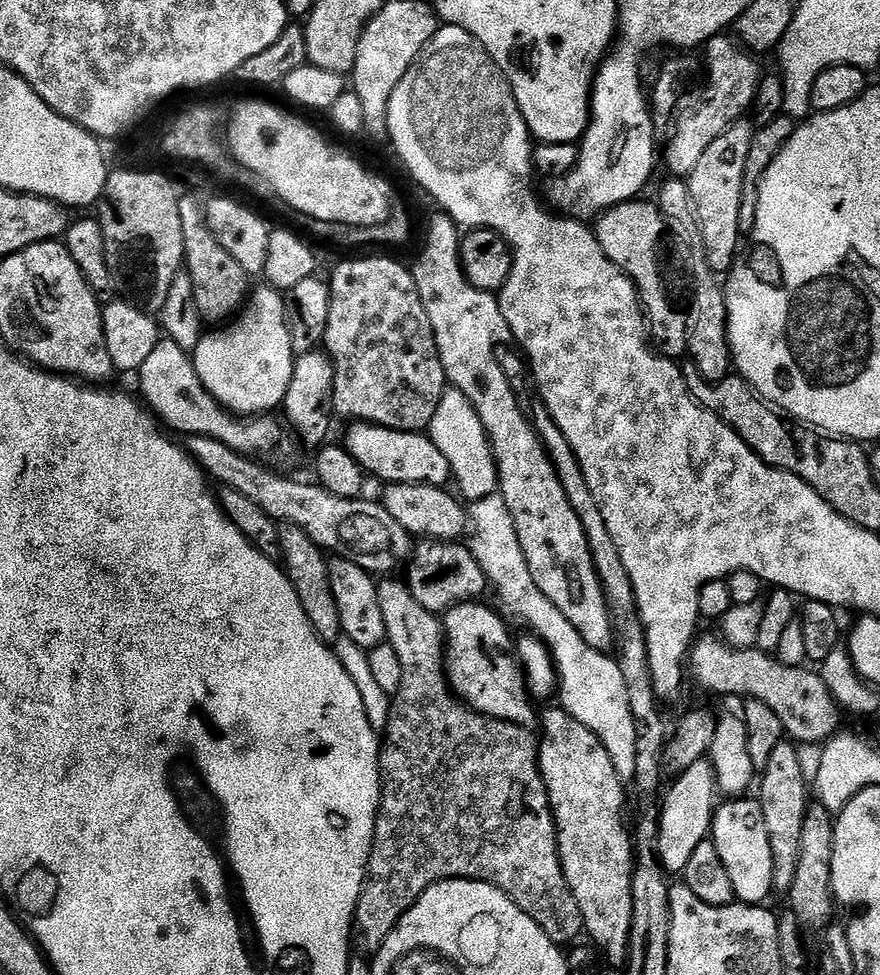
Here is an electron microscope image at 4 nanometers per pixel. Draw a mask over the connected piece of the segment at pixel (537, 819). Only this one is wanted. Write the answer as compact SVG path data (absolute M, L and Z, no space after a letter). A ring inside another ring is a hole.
M384 578L378 584L378 606L382 606L382 619L386 621L386 643L394 646L398 653L398 659L402 661L402 690L391 697L392 709L388 719L388 730L382 740L380 750L380 808L376 812L376 833L372 839L372 853L368 859L368 874L364 877L364 889L358 898L358 906L354 917L354 944L361 953L374 954L386 942L390 930L398 926L402 914L418 902L418 898L430 886L434 886L443 880L481 880L492 884L498 890L502 890L515 902L546 934L552 941L561 946L568 946L573 943L576 935L584 932L584 919L580 913L578 902L574 902L572 892L568 889L568 883L564 877L564 871L560 865L560 848L556 844L556 823L552 817L550 798L546 790L546 782L540 773L540 758L538 755L538 740L533 729L514 726L510 722L502 722L498 718L484 716L468 707L448 683L446 671L446 641L444 639L444 625L437 613L426 610L410 594L407 583L403 579Z

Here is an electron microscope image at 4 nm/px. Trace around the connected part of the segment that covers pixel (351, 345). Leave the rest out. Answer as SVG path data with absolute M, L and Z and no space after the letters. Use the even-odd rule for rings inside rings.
M368 256L365 260L344 260L330 275L330 322L326 326L323 347L334 362L336 377L334 378L334 394L332 395L332 407L335 415L349 416L352 422L377 424L393 428L399 432L424 432L431 425L434 414L438 410L438 402L442 402L446 381L444 379L444 367L442 358L438 354L438 346L434 342L434 330L430 326L430 318L426 318L426 306L418 294L418 286L414 282L411 271L403 268L396 260L387 260L384 256Z

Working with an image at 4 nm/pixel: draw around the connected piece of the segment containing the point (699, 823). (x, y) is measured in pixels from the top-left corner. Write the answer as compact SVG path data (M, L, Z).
M711 759L694 762L686 771L675 777L672 789L664 796L664 804L659 805L660 833L658 834L658 855L665 872L683 873L686 862L694 854L698 842L709 839L712 831L712 818L718 807L716 771Z

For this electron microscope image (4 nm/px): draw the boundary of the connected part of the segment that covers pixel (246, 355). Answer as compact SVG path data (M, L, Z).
M268 284L262 286L249 295L241 314L234 321L205 333L192 353L195 370L198 371L198 376L208 392L224 408L239 416L265 415L279 409L293 378L293 362L296 355L293 350L292 332L288 326L287 301L279 289Z

